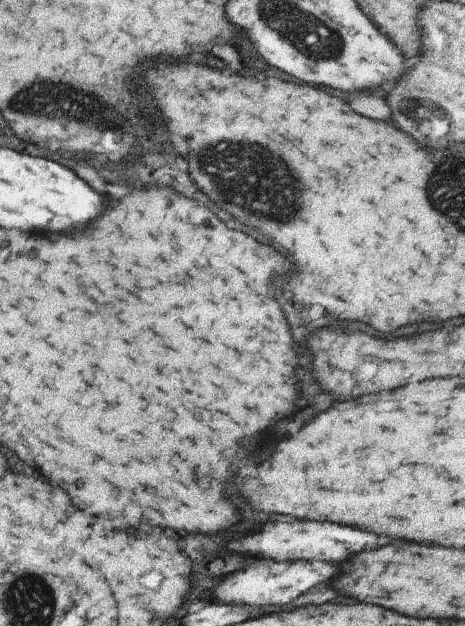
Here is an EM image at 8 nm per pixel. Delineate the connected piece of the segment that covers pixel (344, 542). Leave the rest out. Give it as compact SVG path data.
M293 521L293 523L267 523L265 533L263 529L251 533L249 537L241 537L229 543L233 551L239 553L249 553L249 555L259 555L265 559L281 559L281 561L295 561L295 559L305 559L305 561L335 561L347 559L349 555L355 555L365 549L375 549L381 545L387 545L393 539L387 537L377 537L365 531L359 531L355 527L345 527L345 525L335 525L335 523L319 523L319 521Z

